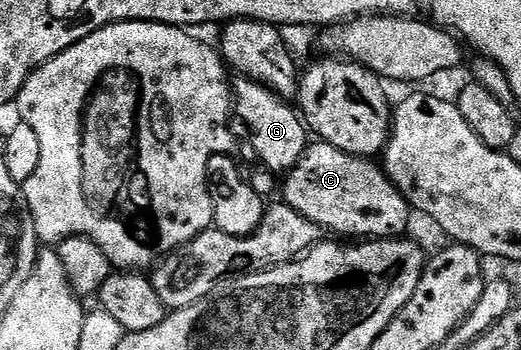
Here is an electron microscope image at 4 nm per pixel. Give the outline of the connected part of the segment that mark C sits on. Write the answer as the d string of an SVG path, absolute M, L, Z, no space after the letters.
M317 140L305 147L303 156L295 164L295 168L284 175L283 201L299 216L307 216L315 224L319 224L322 231L334 230L337 234L350 234L353 240L376 240L379 238L400 238L409 226L411 207L405 197L397 190L397 185L389 179L376 161L360 158L354 154L343 152L331 144Z

